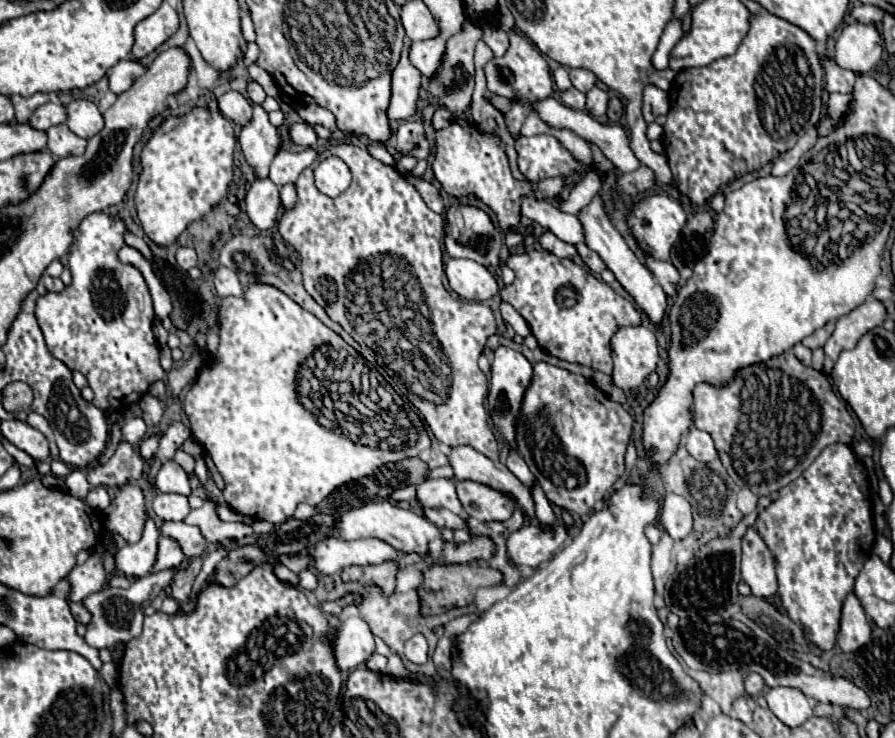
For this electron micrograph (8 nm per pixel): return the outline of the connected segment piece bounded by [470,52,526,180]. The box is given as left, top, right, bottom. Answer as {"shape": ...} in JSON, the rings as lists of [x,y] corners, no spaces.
{"shape":[[[478,52],[474,56],[474,62],[476,62],[476,88],[474,88],[474,96],[472,96],[472,106],[470,106],[470,114],[474,118],[474,124],[484,130],[484,132],[494,132],[502,138],[502,142],[506,144],[506,154],[510,158],[510,166],[512,166],[512,174],[518,178],[518,180],[526,180],[518,166],[516,166],[516,150],[514,150],[514,136],[510,134],[506,122],[504,122],[504,116],[502,112],[498,112],[492,104],[486,102],[486,76],[484,76],[484,66],[488,62],[488,54],[484,52]]]}

